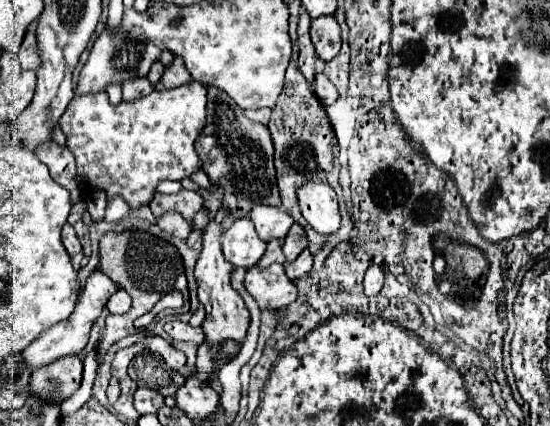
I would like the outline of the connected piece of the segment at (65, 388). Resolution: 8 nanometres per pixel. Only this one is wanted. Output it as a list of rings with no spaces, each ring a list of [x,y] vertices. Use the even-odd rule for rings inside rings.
[[[63,357],[43,369],[35,369],[29,381],[33,397],[37,401],[33,409],[69,399],[79,389],[81,375],[83,363],[79,357]]]

